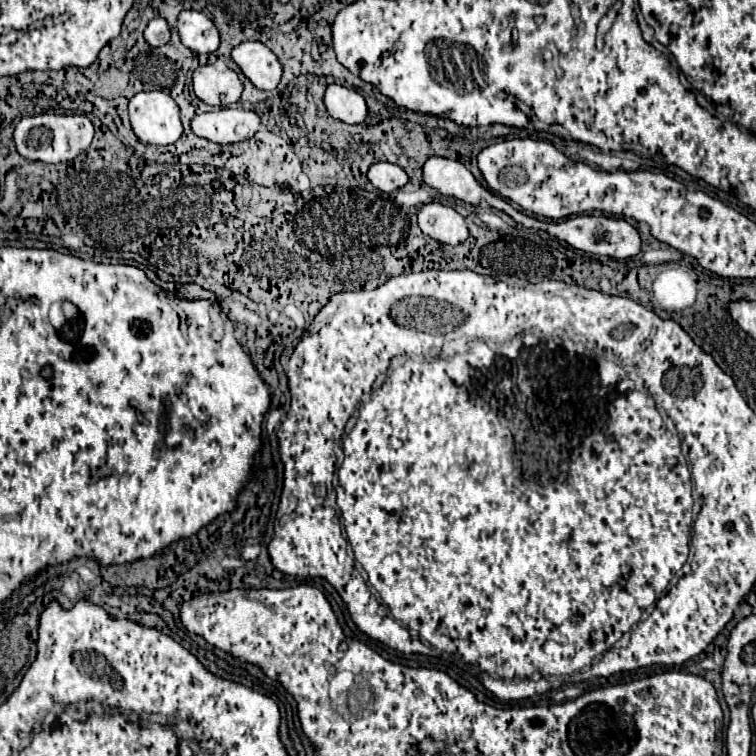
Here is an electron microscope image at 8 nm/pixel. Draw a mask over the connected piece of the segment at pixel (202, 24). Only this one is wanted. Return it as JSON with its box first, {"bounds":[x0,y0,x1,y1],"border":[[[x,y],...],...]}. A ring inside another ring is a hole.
{"bounds":[177,11,219,53],"border":[[[181,11],[177,17],[177,33],[181,43],[193,53],[211,53],[219,47],[217,27],[199,11]]]}

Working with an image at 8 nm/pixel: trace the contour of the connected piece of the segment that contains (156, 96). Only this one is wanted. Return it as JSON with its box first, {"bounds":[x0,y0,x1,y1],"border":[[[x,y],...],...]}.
{"bounds":[129,91,181,145],"border":[[[143,91],[129,99],[129,121],[141,143],[171,145],[181,133],[177,103],[163,91]]]}

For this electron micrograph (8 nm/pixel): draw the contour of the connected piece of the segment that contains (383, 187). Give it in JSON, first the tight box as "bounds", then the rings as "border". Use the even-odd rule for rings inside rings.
{"bounds":[367,161,407,193],"border":[[[381,161],[381,163],[373,163],[367,171],[367,179],[371,181],[371,185],[383,193],[391,193],[395,189],[401,189],[407,183],[407,173],[393,163]]]}

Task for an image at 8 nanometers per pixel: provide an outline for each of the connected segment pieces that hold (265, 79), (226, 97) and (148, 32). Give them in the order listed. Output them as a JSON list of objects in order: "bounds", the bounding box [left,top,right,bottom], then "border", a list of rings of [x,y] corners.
[{"bounds":[231,41,281,91],"border":[[[245,41],[231,49],[231,59],[243,75],[261,91],[271,91],[279,85],[281,63],[275,53],[259,41]]]},{"bounds":[193,63,243,107],"border":[[[211,63],[197,67],[193,73],[193,91],[195,95],[211,107],[227,107],[237,103],[243,85],[235,71],[223,63]]]},{"bounds":[143,17,171,47],"border":[[[161,17],[151,19],[149,25],[147,25],[147,29],[145,29],[145,33],[143,33],[143,37],[145,37],[145,41],[147,41],[151,47],[161,47],[161,45],[165,45],[165,43],[169,41],[169,37],[171,37],[167,21],[161,19]]]}]

